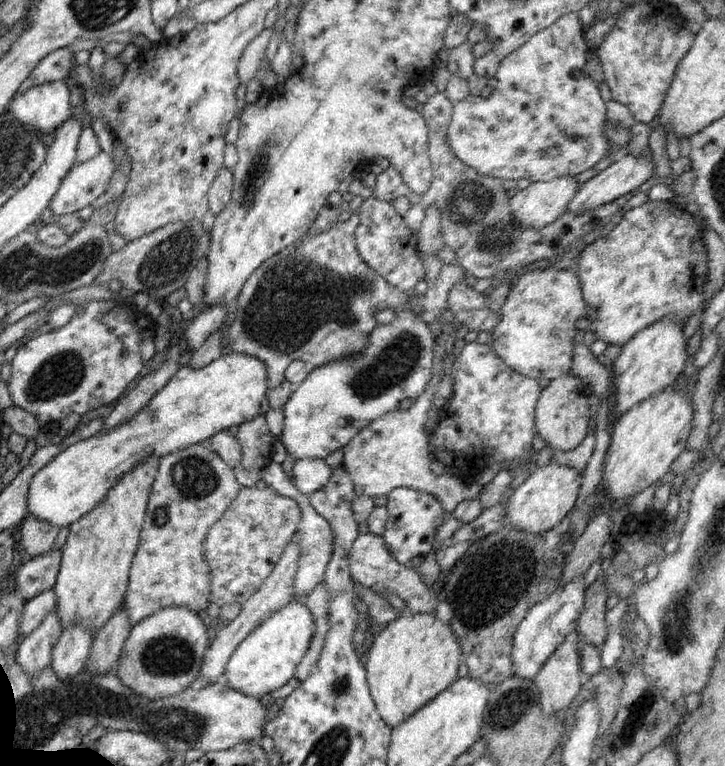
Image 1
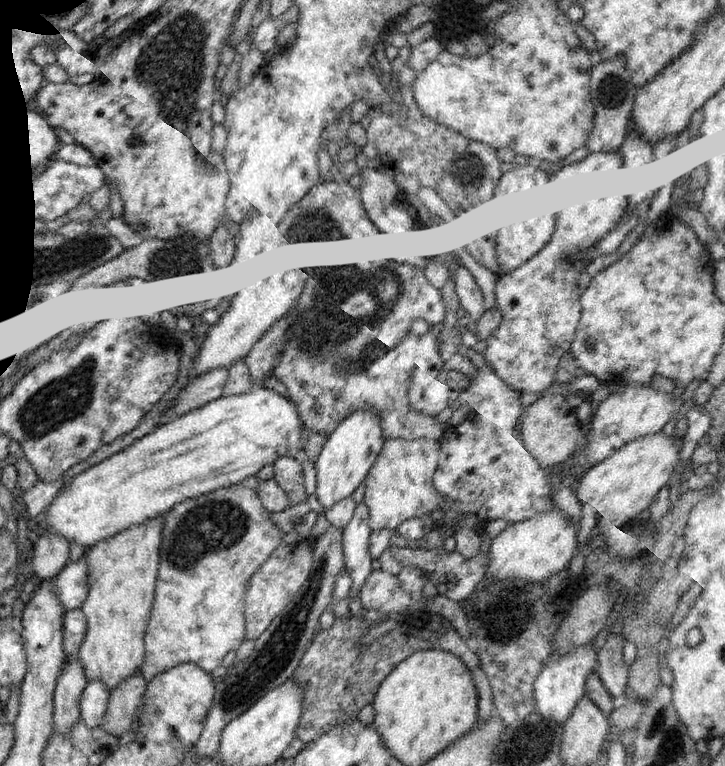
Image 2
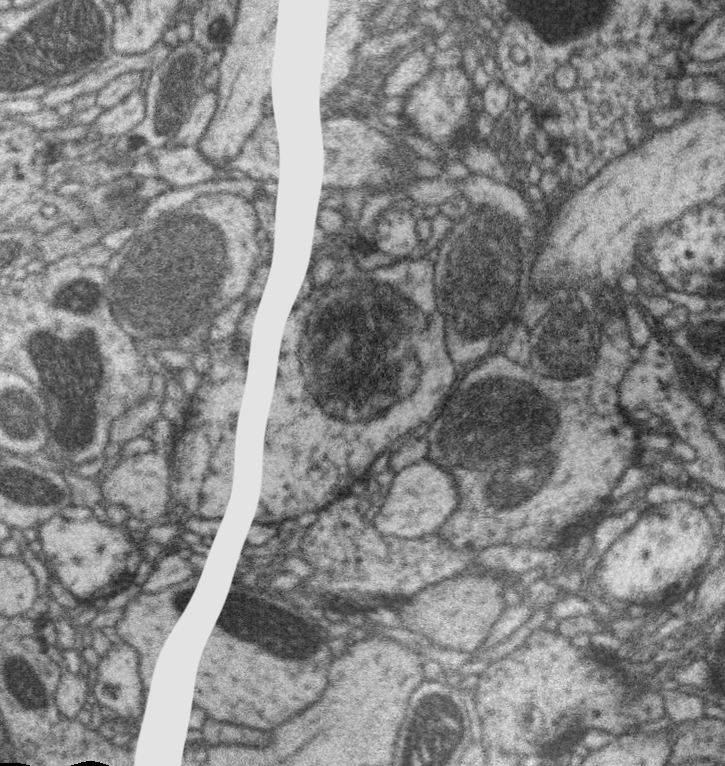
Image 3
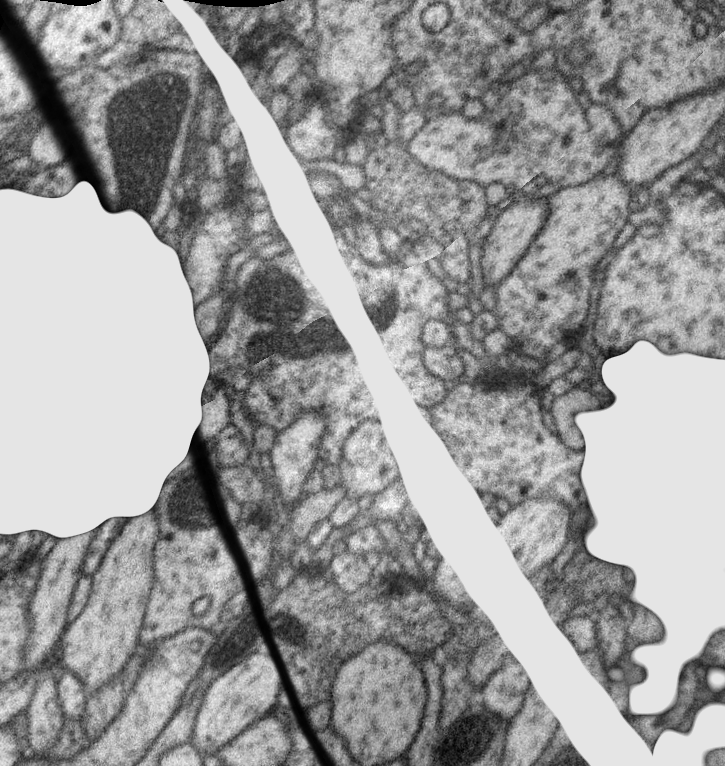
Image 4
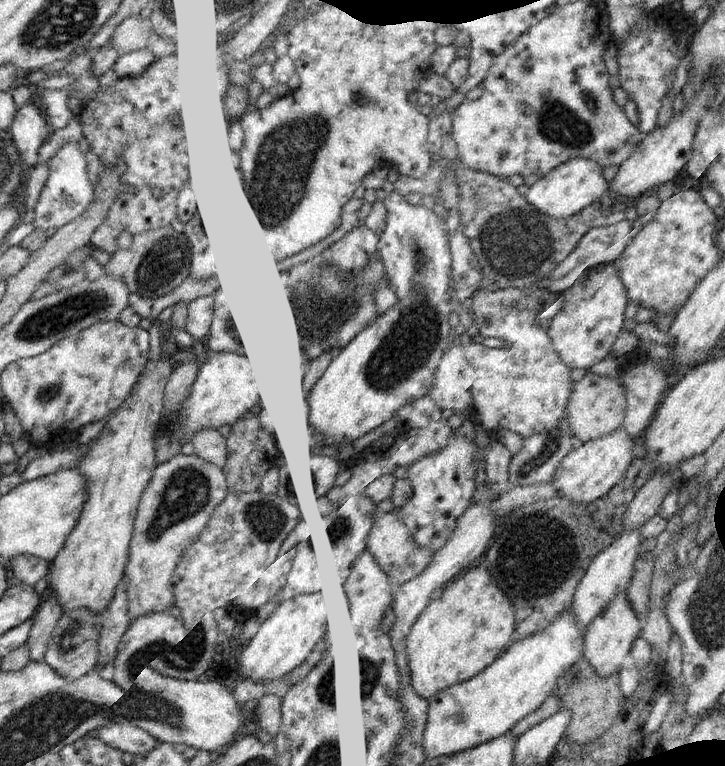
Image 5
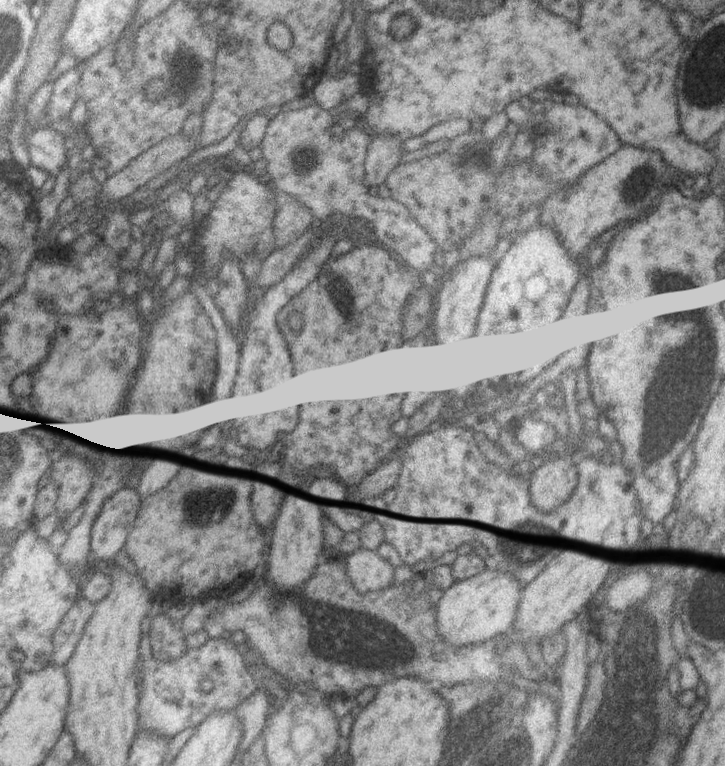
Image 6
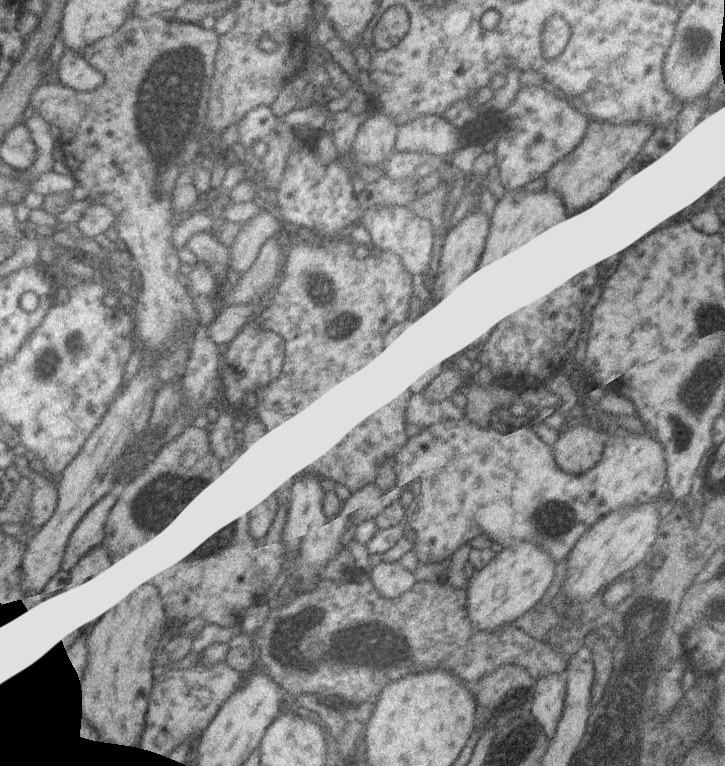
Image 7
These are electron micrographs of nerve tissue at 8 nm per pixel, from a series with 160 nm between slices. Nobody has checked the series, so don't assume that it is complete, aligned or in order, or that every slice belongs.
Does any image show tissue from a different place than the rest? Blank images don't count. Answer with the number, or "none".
3

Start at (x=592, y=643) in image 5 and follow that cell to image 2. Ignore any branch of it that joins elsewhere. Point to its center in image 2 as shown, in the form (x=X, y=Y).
(x=584, y=734)

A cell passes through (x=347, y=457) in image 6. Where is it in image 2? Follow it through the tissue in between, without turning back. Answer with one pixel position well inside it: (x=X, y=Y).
(x=358, y=335)

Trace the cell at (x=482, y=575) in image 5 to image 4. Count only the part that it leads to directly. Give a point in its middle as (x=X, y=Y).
(x=379, y=699)

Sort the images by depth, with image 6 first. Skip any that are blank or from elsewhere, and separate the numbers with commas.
6, 7, 4, 2, 1, 5

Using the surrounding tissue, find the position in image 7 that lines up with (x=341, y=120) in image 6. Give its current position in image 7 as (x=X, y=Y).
(x=328, y=127)

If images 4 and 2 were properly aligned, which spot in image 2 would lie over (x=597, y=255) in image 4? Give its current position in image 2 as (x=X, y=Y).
(x=580, y=283)

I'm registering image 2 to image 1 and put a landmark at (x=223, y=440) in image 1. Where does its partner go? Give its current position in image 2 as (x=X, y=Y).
(x=264, y=472)

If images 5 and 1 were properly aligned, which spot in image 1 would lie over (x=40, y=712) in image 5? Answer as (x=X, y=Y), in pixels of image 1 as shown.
(x=47, y=698)

